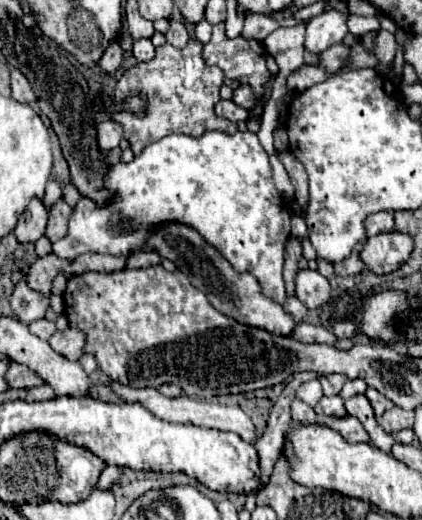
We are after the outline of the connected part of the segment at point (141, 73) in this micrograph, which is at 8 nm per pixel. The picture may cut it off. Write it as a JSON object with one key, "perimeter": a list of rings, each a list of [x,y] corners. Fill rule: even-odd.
{"perimeter":[[[190,40],[186,48],[178,50],[168,42],[156,48],[156,56],[150,62],[140,62],[128,68],[116,84],[114,102],[124,102],[130,96],[146,96],[144,116],[132,112],[112,112],[112,120],[122,124],[124,138],[130,142],[134,156],[138,156],[148,144],[168,134],[198,136],[208,130],[222,130],[228,134],[236,132],[236,124],[214,114],[214,106],[220,100],[220,86],[224,82],[218,66],[208,66],[202,60],[202,44]]]}

